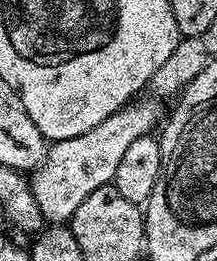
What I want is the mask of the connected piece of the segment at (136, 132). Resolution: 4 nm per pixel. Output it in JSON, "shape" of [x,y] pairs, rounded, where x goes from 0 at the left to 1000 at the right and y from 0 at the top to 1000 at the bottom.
{"shape":[[[618,383],[590,406],[562,406],[553,421],[493,444],[475,475],[419,490],[419,506],[382,506],[382,521],[327,521],[327,536],[272,536],[230,556],[198,628],[143,667],[152,747],[212,854],[313,854],[346,797],[364,797],[364,782],[382,782],[382,766],[401,766],[401,751],[419,751],[438,720],[475,720],[516,701],[530,644],[548,644],[567,582],[585,582],[590,559],[622,536],[700,517],[728,494],[747,464],[747,395],[724,383],[650,387]]]}

